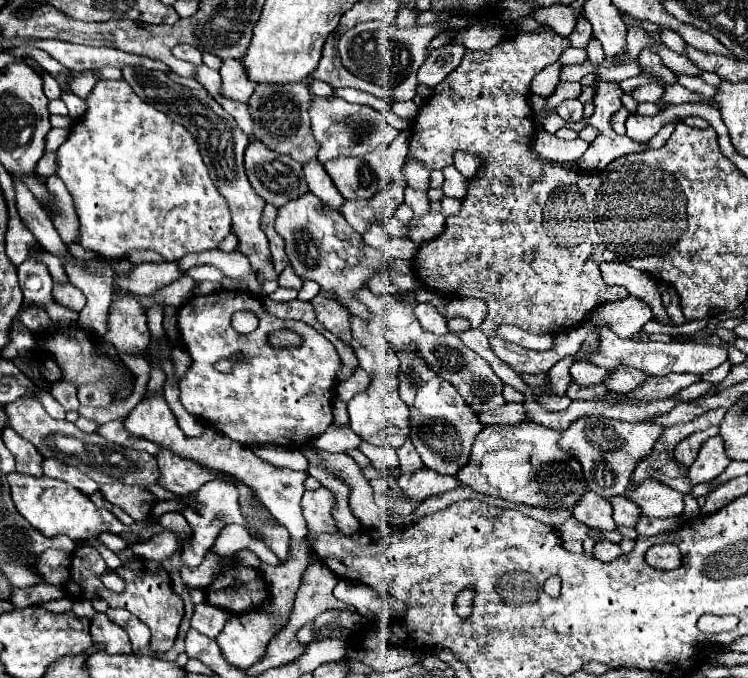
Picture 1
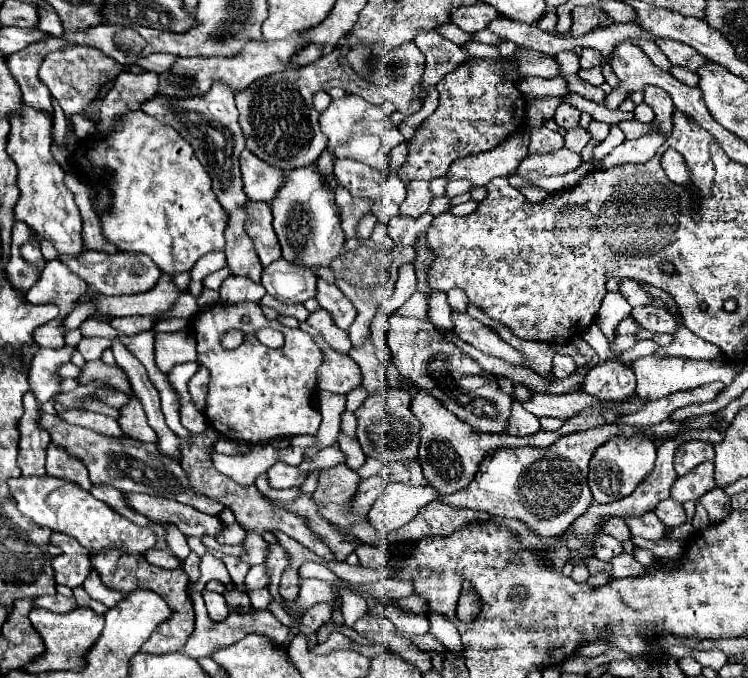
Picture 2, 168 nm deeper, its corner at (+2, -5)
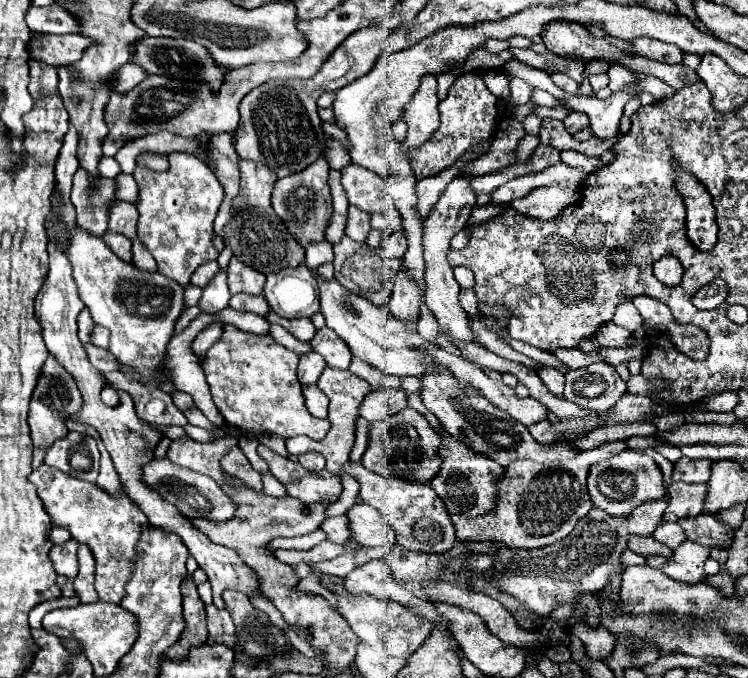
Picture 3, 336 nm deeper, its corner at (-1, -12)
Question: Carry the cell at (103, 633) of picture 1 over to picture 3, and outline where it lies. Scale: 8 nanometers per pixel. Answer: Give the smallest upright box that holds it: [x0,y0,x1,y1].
[74,544,98,604]

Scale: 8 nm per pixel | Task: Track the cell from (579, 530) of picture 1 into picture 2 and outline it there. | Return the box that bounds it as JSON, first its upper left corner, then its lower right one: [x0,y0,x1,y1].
[593,535,623,561]

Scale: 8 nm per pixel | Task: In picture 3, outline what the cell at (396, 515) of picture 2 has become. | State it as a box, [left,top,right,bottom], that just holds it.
[348,504,396,546]

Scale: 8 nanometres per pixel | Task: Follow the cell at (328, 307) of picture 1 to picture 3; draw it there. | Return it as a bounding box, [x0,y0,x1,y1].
[310,328,350,370]

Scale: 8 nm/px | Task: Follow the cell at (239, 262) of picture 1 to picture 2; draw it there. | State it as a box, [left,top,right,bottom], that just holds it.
[65,275,177,329]

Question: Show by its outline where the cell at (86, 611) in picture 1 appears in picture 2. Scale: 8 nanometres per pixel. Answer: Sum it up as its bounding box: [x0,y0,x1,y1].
[33,595,77,613]

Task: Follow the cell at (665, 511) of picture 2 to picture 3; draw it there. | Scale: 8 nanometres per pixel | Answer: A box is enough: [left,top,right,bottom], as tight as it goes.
[678,516,732,548]

